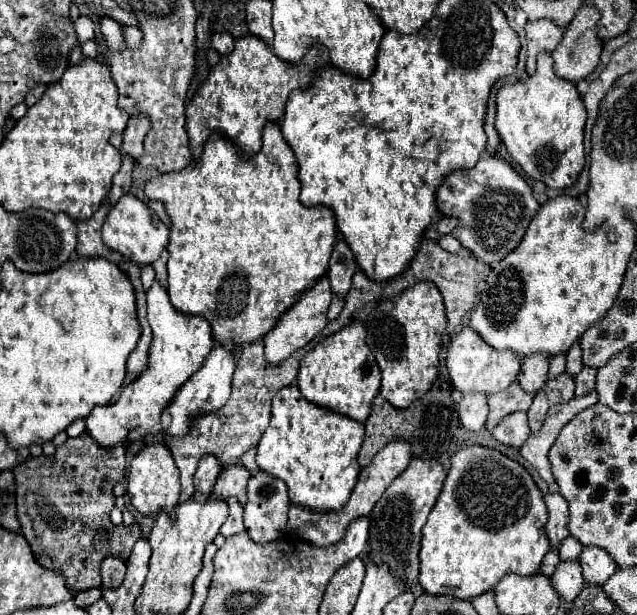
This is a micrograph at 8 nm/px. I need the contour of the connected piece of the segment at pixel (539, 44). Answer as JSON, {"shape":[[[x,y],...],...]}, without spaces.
{"shape":[[[538,20],[538,22],[528,22],[526,24],[526,72],[532,76],[536,70],[536,56],[540,52],[552,52],[558,42],[562,40],[564,30],[556,28],[550,20]]]}

